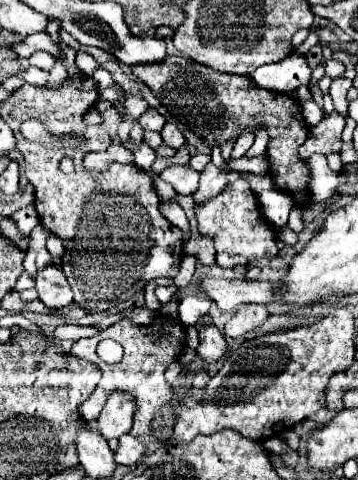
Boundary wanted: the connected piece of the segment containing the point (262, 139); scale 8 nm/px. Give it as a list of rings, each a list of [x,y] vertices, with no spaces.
[[[260,127],[255,132],[255,140],[252,149],[246,153],[248,157],[256,157],[256,155],[263,155],[266,151],[269,136],[265,127]]]

